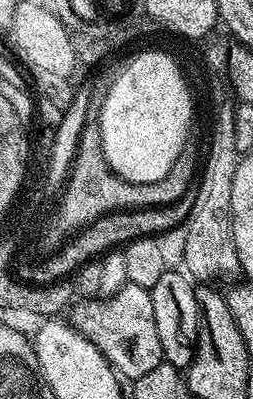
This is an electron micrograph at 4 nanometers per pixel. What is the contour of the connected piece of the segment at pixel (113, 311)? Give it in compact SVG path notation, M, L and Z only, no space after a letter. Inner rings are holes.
M126 283L114 295L85 297L72 308L71 322L80 335L86 335L107 357L114 371L126 380L143 377L163 361L159 345L159 329L155 329L155 309L146 288Z

